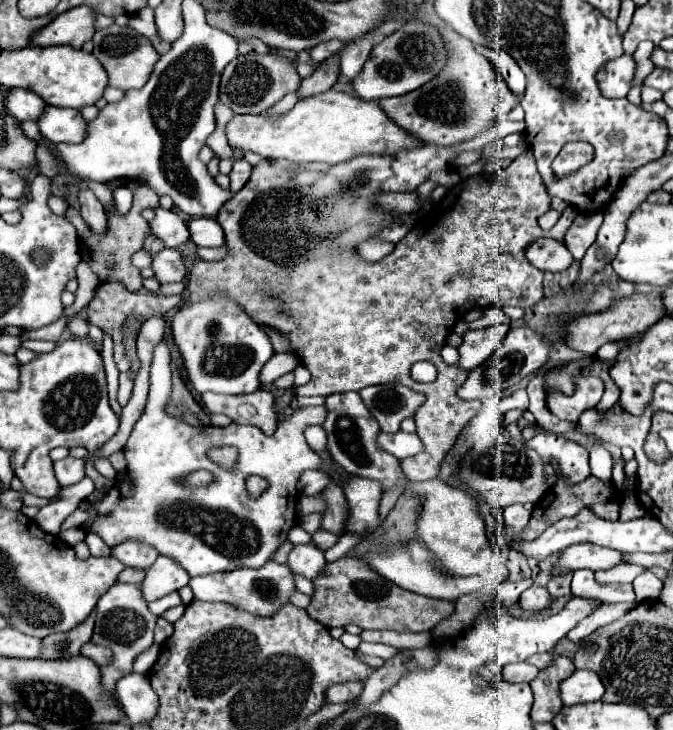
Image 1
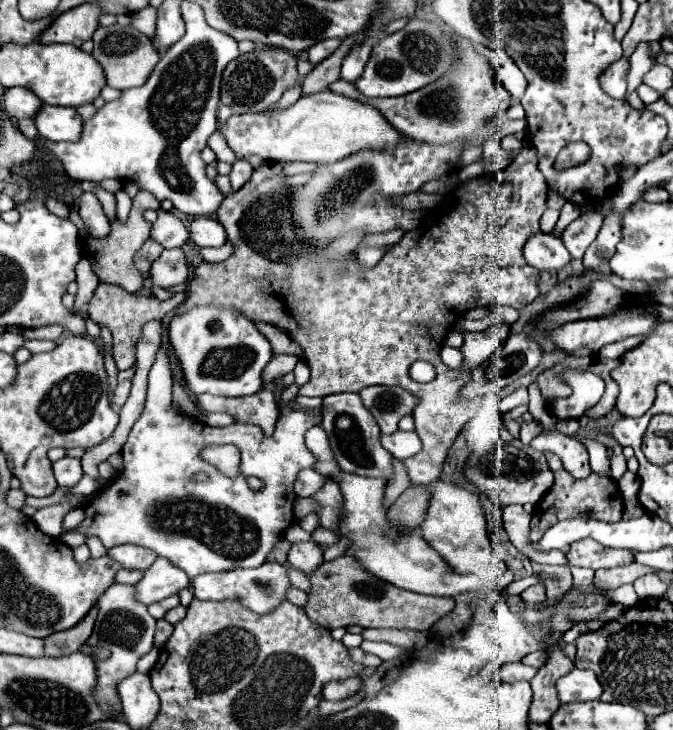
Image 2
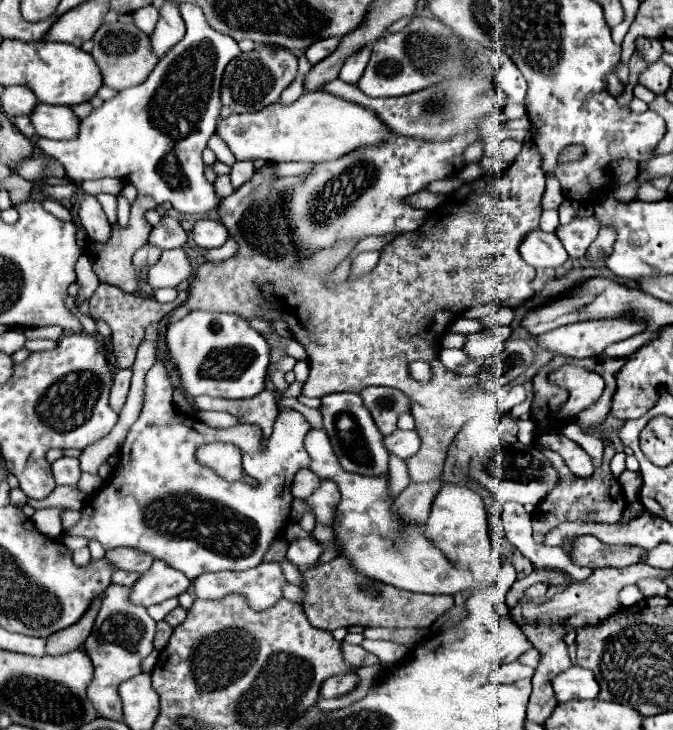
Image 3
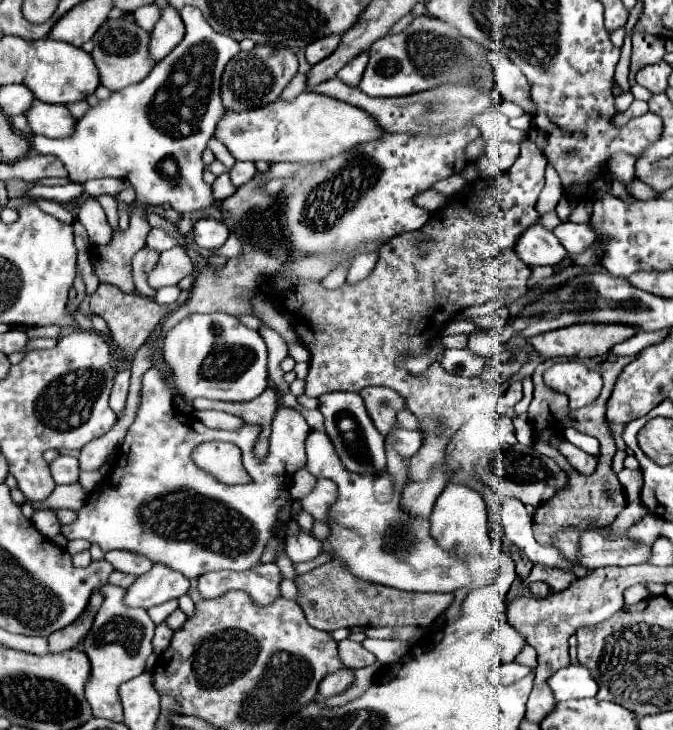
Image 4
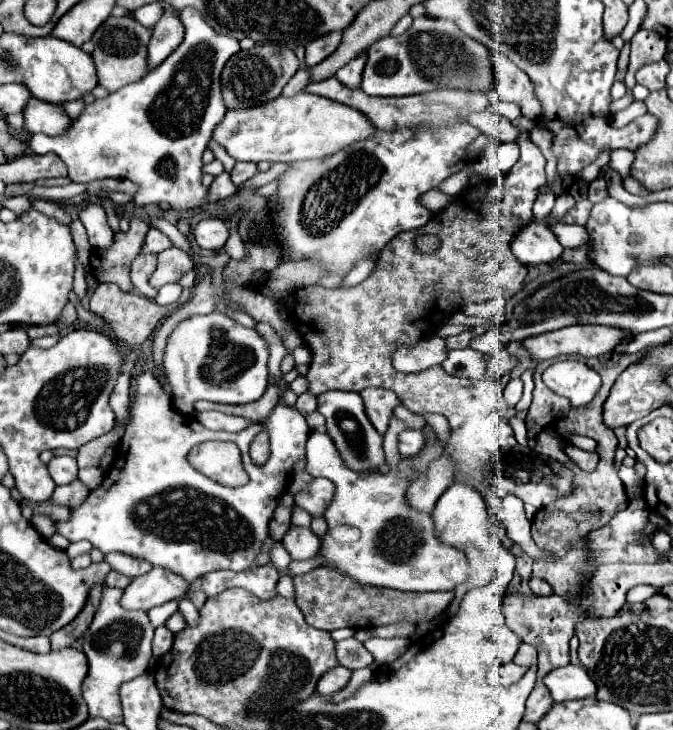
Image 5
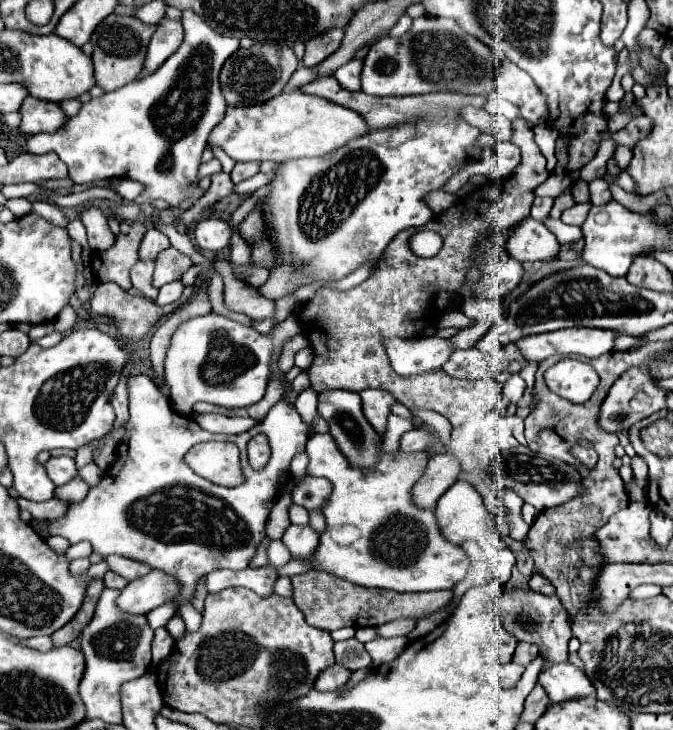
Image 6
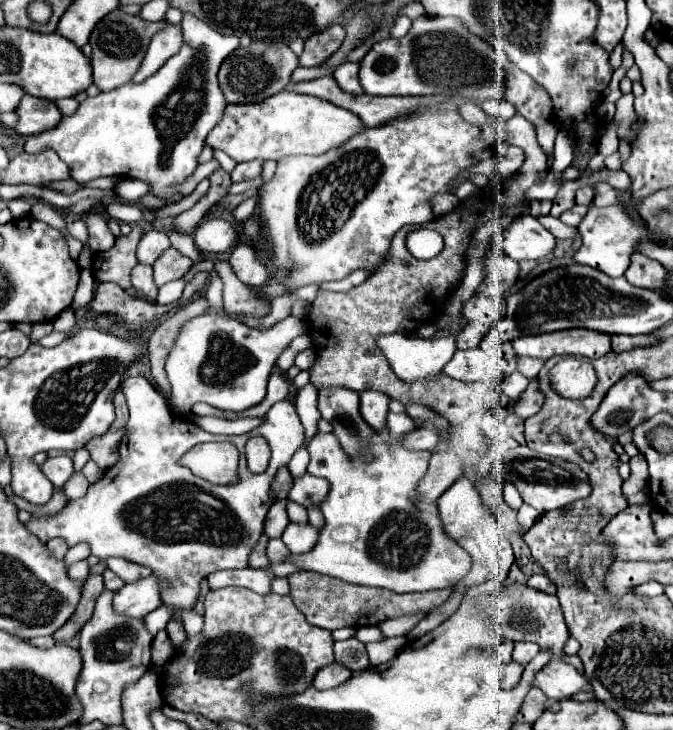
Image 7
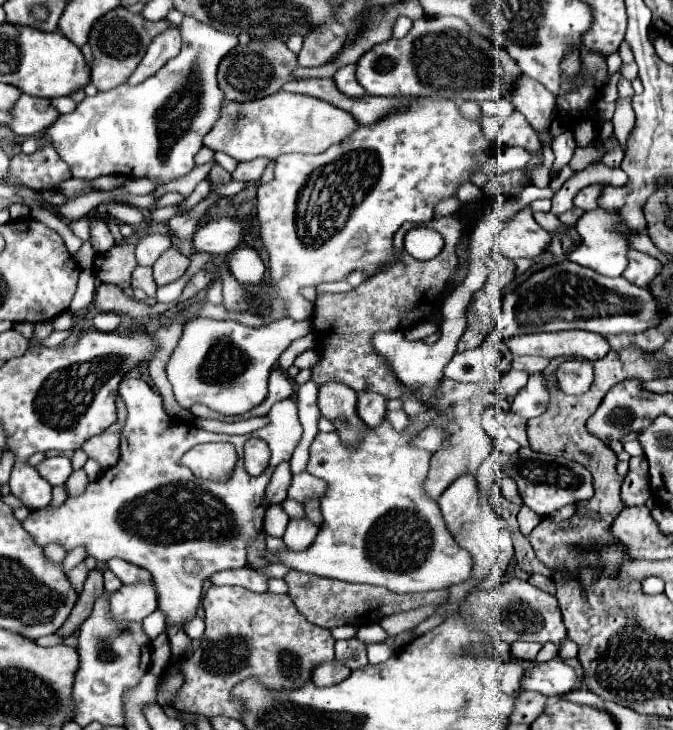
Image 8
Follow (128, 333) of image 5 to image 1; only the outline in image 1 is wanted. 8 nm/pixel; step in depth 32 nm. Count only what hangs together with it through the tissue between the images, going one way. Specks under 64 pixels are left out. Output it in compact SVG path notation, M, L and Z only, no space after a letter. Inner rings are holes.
M106 282L106 284L100 284L96 296L88 304L88 324L98 326L100 330L104 330L112 336L112 340L114 340L114 362L116 362L120 372L126 372L130 368L130 364L122 352L122 322L124 322L124 318L128 318L128 316L150 318L156 314L166 314L168 310L176 308L180 302L182 302L182 296L164 298L164 296L154 294L154 292L152 294L150 292L128 292L128 288L124 288L124 284L120 284L120 282Z

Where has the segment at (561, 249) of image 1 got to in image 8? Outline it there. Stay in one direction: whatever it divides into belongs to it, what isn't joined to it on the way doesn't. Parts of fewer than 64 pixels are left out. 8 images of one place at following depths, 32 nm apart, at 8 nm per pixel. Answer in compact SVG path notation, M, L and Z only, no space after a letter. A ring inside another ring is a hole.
M526 206L520 210L496 236L498 244L508 258L536 258L544 254L550 244L552 236L546 232L532 216L530 208Z

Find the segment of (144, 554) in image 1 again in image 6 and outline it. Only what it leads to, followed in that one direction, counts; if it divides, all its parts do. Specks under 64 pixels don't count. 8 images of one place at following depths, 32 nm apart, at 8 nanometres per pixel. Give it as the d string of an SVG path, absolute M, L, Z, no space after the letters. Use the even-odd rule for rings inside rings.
M106 556L106 562L108 562L110 570L114 570L116 574L120 574L128 580L146 576L152 570L152 568L148 568L148 564L140 564L138 560L126 560L124 556Z

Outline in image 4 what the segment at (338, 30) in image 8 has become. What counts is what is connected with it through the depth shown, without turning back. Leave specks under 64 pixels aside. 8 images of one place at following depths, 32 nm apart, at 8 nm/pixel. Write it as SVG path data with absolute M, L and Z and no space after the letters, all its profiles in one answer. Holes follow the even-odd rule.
M336 34L336 36L326 36L326 38L320 38L320 40L316 40L316 42L312 42L312 44L308 44L308 50L306 50L306 56L308 56L308 62L314 66L314 64L318 64L320 60L324 60L326 56L330 56L334 50L336 50L336 46L340 44L340 36Z

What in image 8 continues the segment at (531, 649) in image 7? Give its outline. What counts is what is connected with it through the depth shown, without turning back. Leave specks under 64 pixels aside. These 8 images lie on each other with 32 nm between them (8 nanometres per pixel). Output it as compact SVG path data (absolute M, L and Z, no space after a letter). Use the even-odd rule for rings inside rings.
M514 642L512 644L512 656L518 662L534 660L536 654L538 654L538 650L540 650L540 644L534 644L534 642Z

